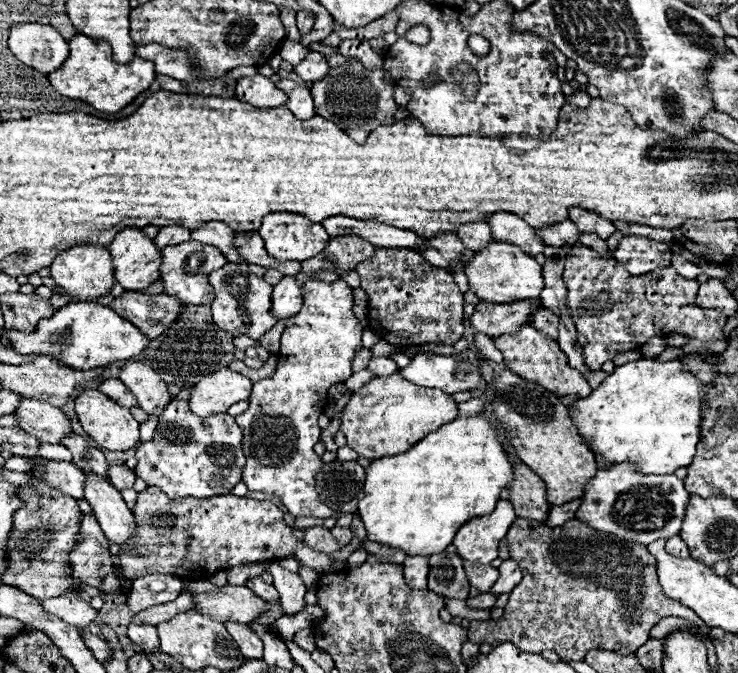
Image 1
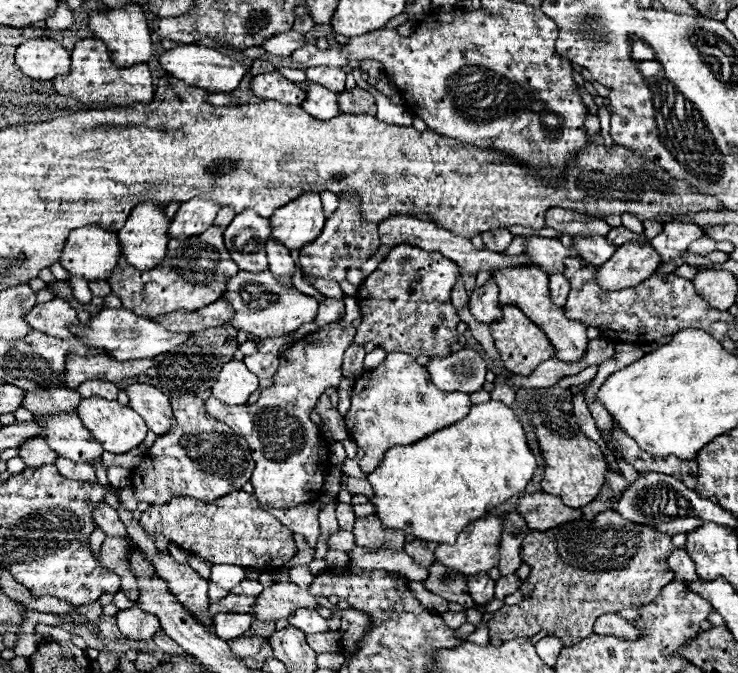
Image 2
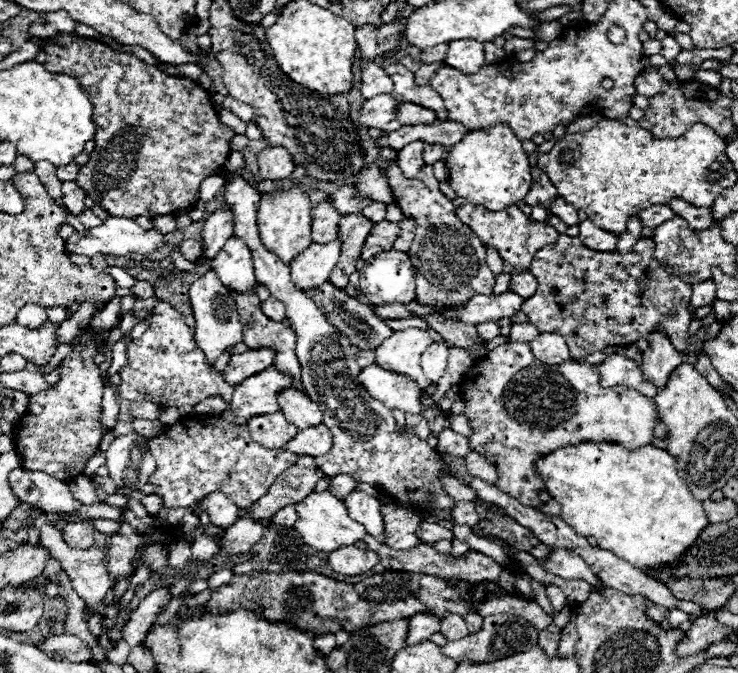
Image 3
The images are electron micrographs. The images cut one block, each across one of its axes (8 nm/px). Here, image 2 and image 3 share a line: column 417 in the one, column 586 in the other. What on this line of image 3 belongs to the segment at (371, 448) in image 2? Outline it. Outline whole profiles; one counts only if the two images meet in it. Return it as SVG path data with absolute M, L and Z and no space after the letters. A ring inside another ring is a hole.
M512 342L500 344L488 352L486 358L478 360L468 368L460 382L460 396L464 402L464 416L472 424L472 434L468 436L470 448L482 454L488 462L492 462L498 470L496 486L502 492L510 494L512 498L520 500L526 506L542 508L544 502L540 500L538 492L544 492L544 480L536 470L536 460L540 456L550 454L552 450L580 444L586 440L596 442L616 442L624 448L640 448L652 444L654 440L654 426L660 420L660 414L654 402L642 396L638 390L626 386L600 386L600 372L594 364L566 360L566 364L542 364L534 358L530 344L526 342Z

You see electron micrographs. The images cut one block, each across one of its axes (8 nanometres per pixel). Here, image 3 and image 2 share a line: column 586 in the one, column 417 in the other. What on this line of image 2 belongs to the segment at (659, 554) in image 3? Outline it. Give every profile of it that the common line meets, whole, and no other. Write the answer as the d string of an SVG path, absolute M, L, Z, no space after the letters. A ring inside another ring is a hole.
M488 400L472 406L470 414L452 426L410 446L392 446L382 464L368 474L374 490L370 502L384 528L454 544L462 528L522 492L536 466L516 414L502 402Z

